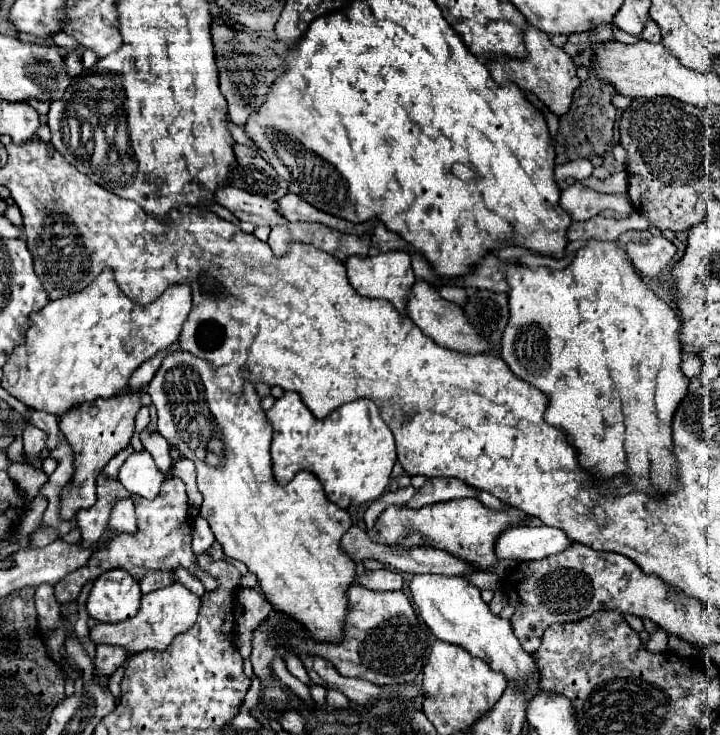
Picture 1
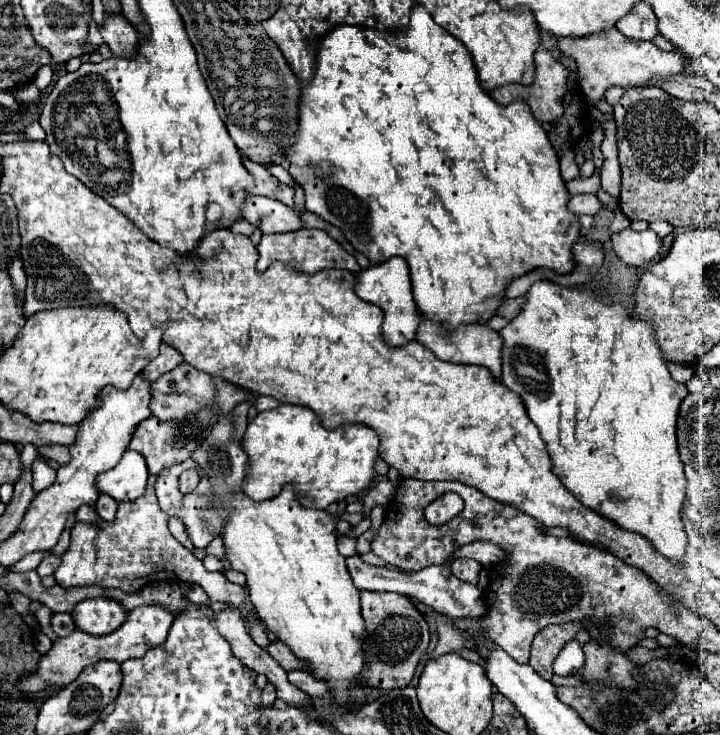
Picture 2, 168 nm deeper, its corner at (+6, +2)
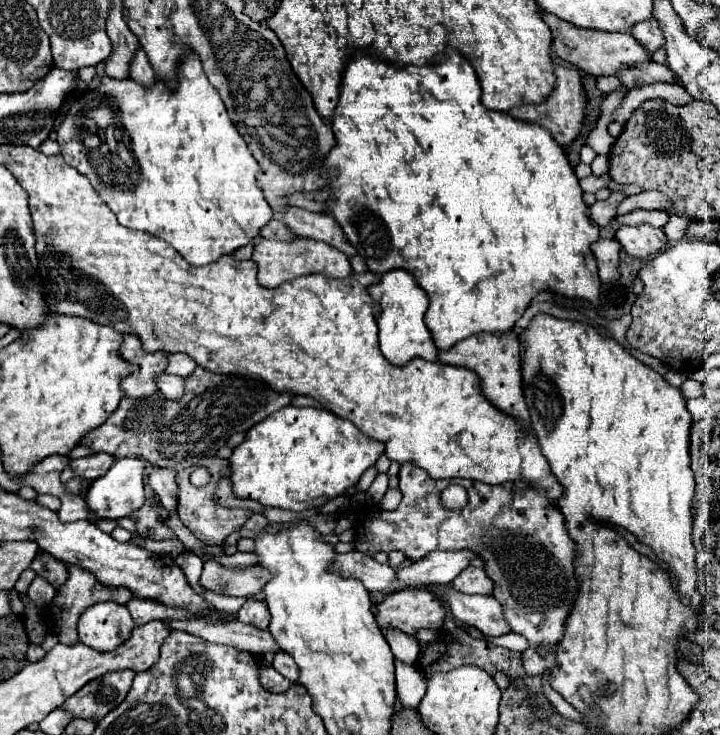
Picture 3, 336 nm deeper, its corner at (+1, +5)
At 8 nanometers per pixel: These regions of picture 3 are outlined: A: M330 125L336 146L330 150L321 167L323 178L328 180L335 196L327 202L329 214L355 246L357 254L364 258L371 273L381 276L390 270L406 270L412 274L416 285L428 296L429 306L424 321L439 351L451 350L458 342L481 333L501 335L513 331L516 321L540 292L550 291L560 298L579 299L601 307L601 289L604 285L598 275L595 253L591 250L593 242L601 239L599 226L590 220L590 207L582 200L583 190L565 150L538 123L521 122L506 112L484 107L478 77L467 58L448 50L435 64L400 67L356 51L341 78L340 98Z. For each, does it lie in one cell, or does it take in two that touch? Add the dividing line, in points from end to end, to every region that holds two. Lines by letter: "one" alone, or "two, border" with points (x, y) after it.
A: one

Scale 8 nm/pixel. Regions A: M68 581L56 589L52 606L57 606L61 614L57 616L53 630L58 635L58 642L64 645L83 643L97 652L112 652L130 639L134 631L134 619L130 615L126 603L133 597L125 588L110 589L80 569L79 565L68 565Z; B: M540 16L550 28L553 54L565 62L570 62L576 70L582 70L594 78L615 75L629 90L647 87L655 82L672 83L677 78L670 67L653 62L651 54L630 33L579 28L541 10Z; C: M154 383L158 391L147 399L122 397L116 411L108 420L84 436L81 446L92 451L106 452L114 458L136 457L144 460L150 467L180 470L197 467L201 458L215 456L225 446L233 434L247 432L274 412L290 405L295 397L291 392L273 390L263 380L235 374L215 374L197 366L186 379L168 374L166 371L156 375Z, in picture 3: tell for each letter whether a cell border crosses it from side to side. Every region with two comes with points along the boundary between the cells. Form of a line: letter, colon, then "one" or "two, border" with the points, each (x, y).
A: two, border (124, 605), (109, 600), (90, 605), (79, 616), (76, 624), (79, 642)
B: two, border (651, 59), (621, 67), (615, 74)
C: two, border (185, 379), (183, 381), (183, 393), (178, 398), (168, 399), (158, 391)

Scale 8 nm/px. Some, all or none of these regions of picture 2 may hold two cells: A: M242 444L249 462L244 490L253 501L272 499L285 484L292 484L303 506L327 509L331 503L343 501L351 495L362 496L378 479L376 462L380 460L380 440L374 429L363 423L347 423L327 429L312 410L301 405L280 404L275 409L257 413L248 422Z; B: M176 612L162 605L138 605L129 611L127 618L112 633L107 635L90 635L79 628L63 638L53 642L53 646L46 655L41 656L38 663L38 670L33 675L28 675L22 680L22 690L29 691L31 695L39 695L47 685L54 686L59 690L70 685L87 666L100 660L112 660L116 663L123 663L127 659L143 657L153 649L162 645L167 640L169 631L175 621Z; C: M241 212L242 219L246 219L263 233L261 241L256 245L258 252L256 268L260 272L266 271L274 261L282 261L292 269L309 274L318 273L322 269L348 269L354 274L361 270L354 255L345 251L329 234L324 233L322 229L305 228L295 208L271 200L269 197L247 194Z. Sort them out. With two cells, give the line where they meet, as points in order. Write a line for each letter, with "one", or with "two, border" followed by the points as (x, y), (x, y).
A: one
B: one
C: two, border (303, 227), (286, 232), (266, 232), (263, 234)

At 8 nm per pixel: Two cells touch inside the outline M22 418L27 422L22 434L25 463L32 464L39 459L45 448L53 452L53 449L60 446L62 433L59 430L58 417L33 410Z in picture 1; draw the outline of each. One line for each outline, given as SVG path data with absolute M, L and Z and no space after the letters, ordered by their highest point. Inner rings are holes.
M33 410L32 413L23 415L25 422L33 424L47 435L46 448L53 452L57 446L61 444L61 431L59 430L58 417L44 413L42 411Z
M26 423L22 434L25 463L32 464L46 448L47 435L33 424Z

